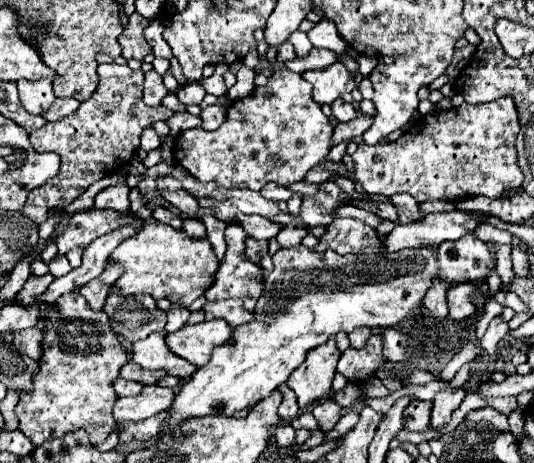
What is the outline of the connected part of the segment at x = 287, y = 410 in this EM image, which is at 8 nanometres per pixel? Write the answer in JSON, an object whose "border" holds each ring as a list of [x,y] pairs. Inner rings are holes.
{"border":[[[286,384],[280,386],[280,392],[284,394],[284,402],[280,404],[280,410],[278,410],[278,416],[282,418],[284,424],[288,424],[292,418],[298,416],[298,406],[296,406],[296,396],[292,394],[292,390],[288,390]]]}

